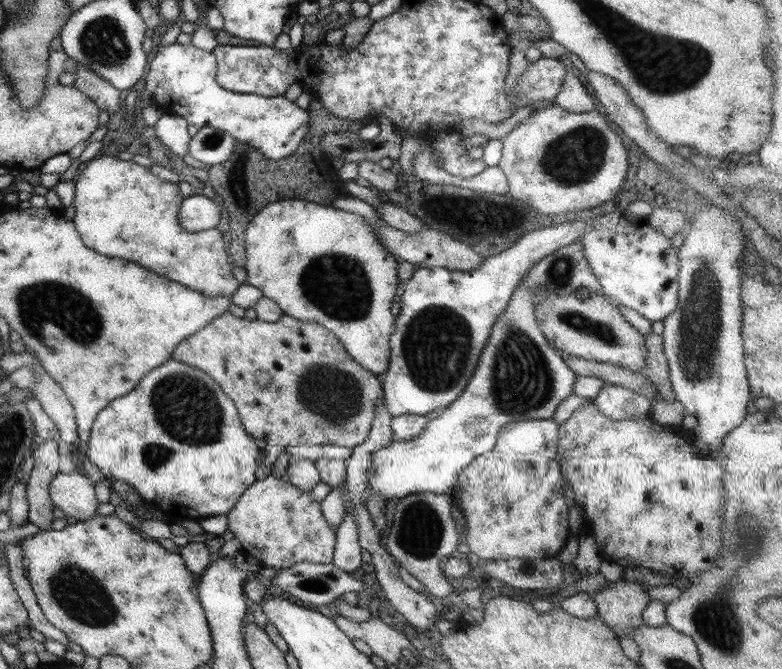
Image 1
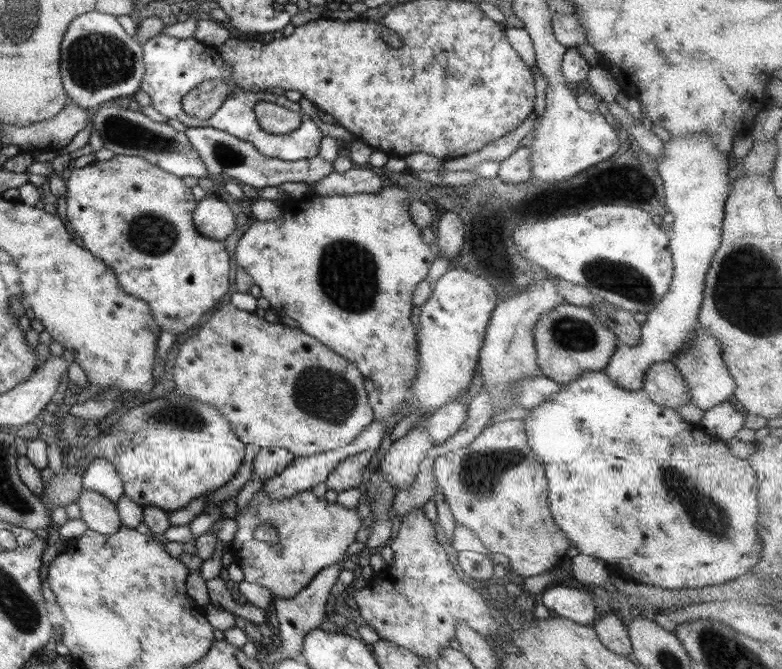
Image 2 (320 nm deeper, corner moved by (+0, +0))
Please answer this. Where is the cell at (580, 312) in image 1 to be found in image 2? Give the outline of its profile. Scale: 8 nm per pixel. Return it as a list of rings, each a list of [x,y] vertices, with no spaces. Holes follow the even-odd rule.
[[[561,302],[550,311],[539,313],[531,331],[537,367],[542,376],[557,385],[566,385],[585,372],[603,371],[610,354],[619,344],[617,337],[599,324],[589,307],[566,302]]]

